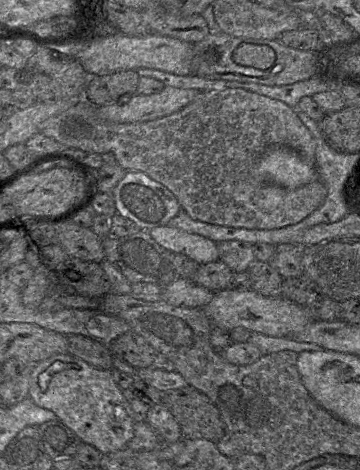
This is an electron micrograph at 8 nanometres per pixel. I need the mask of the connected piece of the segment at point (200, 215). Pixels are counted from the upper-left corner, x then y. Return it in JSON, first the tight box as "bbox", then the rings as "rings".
{"bbox":[40,88,327,230],"rings":[[[226,88],[224,90],[211,90],[208,92],[199,92],[196,98],[181,110],[164,117],[135,123],[114,123],[107,122],[97,115],[97,107],[81,98],[75,105],[66,111],[52,116],[41,124],[40,132],[48,137],[55,139],[62,148],[78,148],[85,151],[104,154],[112,152],[115,155],[116,162],[127,171],[141,171],[147,174],[153,180],[159,182],[171,191],[177,198],[182,210],[184,210],[192,219],[209,224],[220,225],[231,228],[271,230],[283,228],[301,222],[312,212],[319,208],[327,196],[326,187],[317,179],[311,183],[298,188],[286,188],[277,184],[260,182],[254,177],[254,163],[259,154],[267,147],[272,145],[284,145],[297,151],[303,158],[315,157],[316,143],[308,128],[302,123],[294,109],[286,103],[255,93],[242,88]]]}

